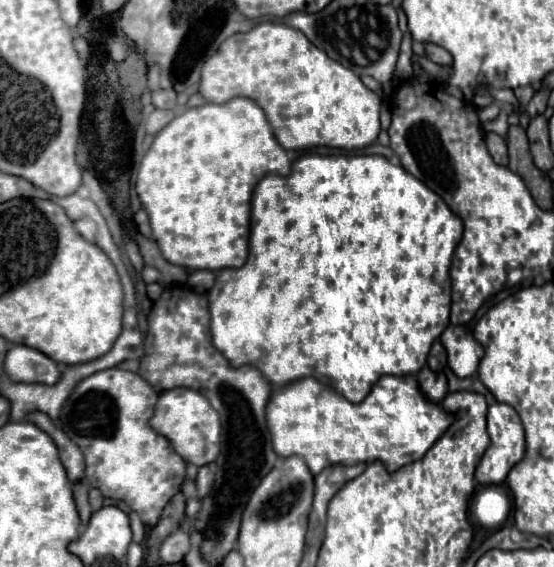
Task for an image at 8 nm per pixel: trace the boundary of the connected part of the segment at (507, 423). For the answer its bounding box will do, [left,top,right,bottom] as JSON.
[475,403,525,485]

